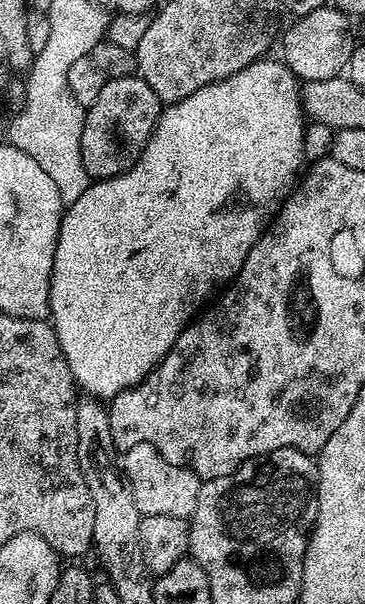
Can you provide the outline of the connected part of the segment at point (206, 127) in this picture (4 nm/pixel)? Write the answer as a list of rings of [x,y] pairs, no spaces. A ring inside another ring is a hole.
[[[266,60],[254,61],[248,67],[236,71],[236,75],[228,79],[217,81],[208,87],[200,87],[200,91],[192,91],[192,95],[167,104],[134,166],[118,177],[95,180],[84,191],[84,195],[69,202],[68,208],[63,212],[50,276],[50,317],[56,335],[60,339],[64,359],[68,359],[74,384],[83,394],[94,399],[113,399],[118,393],[133,389],[135,385],[145,381],[150,372],[168,355],[168,351],[176,343],[179,335],[185,331],[186,326],[195,320],[196,314],[207,304],[206,296],[217,285],[225,286],[237,277],[248,251],[252,251],[255,243],[262,238],[272,215],[281,210],[286,198],[295,188],[299,180],[298,168],[304,165],[302,148],[307,127],[302,111],[300,81],[281,60]]]

